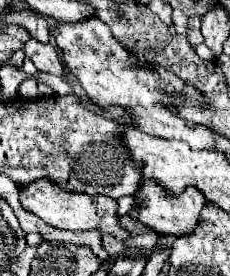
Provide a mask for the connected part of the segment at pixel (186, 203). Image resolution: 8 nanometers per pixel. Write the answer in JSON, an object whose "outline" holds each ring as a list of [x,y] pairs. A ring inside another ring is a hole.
{"outline":[[[145,181],[141,185],[141,189],[137,189],[133,193],[135,197],[135,207],[129,211],[129,215],[137,221],[141,221],[143,225],[151,227],[153,231],[161,233],[161,235],[175,235],[181,237],[185,233],[191,233],[197,227],[199,221],[199,211],[205,205],[205,197],[201,197],[201,191],[197,187],[187,187],[181,195],[167,195],[165,187],[161,187],[157,181]]]}

